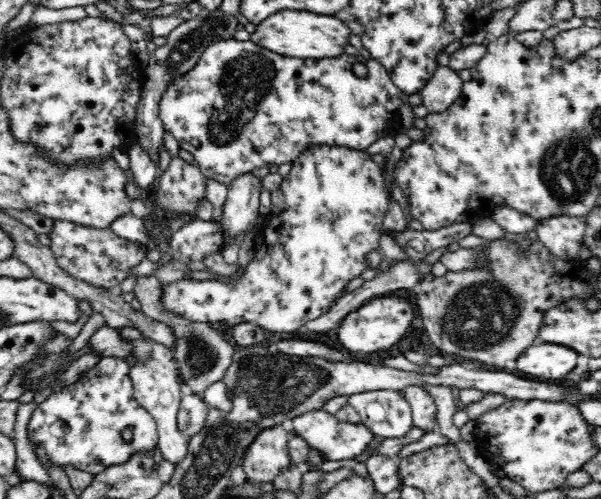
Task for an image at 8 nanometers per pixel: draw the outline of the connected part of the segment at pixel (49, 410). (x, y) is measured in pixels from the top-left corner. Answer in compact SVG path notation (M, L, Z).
M118 357L100 358L98 363L76 382L56 390L46 400L37 404L29 417L26 435L44 469L49 472L53 466L65 469L70 465L96 475L110 466L127 463L132 455L144 454L158 447L156 421L135 399L134 387L129 377L130 367L130 364Z

